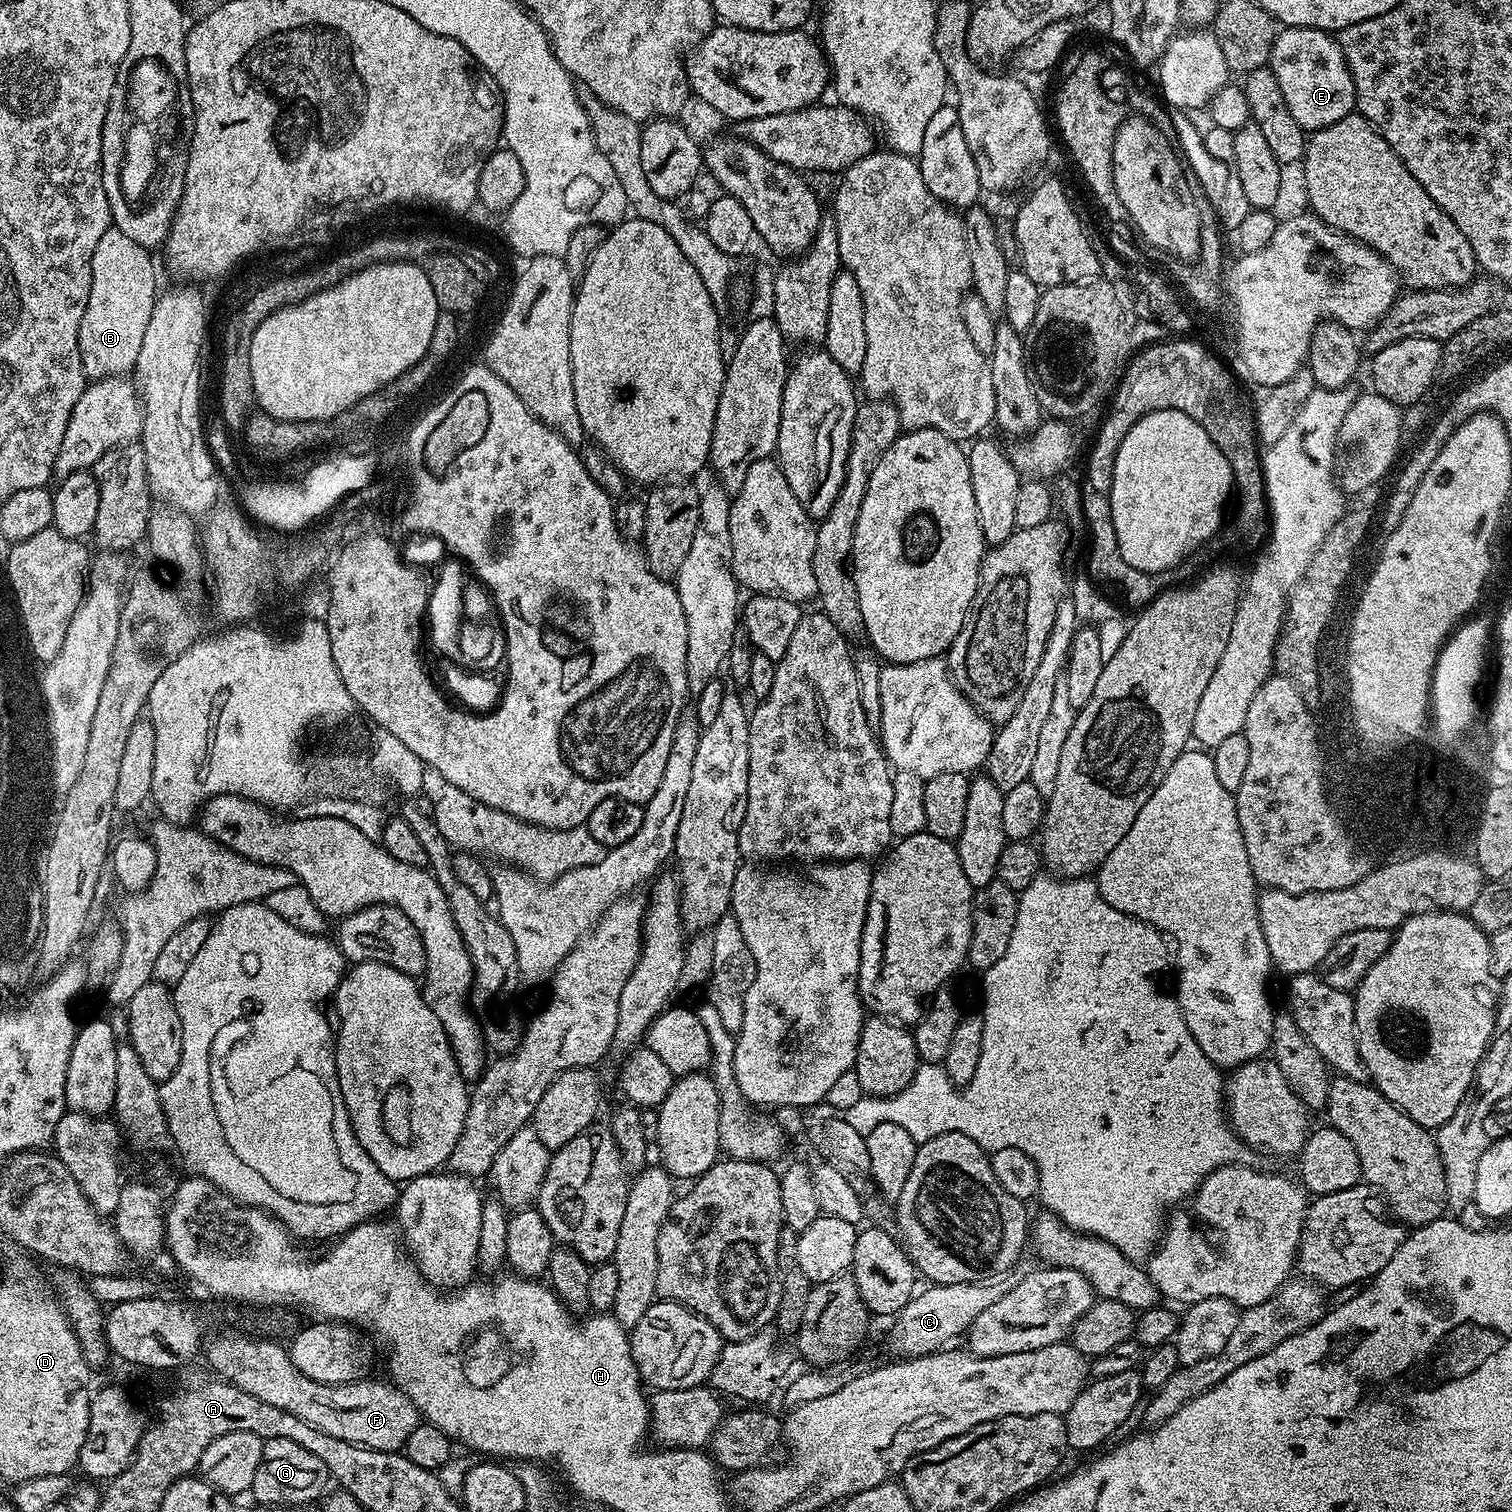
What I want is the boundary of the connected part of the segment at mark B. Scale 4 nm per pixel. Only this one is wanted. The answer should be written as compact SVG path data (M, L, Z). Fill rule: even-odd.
M114 226L98 238L90 262L90 298L78 334L85 377L102 380L106 376L124 376L135 369L142 337L158 295L152 256L149 249L138 246L134 238L126 238L126 234Z

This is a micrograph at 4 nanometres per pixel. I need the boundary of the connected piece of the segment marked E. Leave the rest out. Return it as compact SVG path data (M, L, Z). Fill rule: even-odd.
M1281 27L1276 33L1276 41L1272 43L1270 67L1274 78L1278 78L1278 86L1282 86L1282 98L1286 98L1290 114L1298 118L1298 126L1302 126L1305 133L1317 132L1320 128L1353 115L1356 106L1354 78L1340 49L1339 39L1335 35L1326 33L1321 28Z

